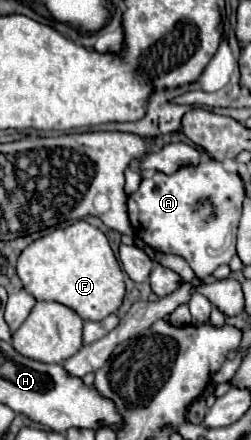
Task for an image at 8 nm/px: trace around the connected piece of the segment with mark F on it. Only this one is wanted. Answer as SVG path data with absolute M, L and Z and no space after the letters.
M78 220L72 226L54 228L36 242L32 242L18 258L18 276L24 284L24 290L32 294L36 300L60 302L76 310L76 314L82 320L92 322L100 322L106 316L114 314L120 308L126 292L125 273L108 244L108 238L98 228L90 226L84 220Z

